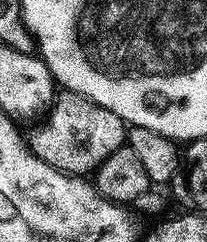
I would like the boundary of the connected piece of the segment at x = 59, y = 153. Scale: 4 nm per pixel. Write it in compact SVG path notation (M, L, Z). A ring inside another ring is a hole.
M67 91L57 92L47 113L48 118L32 134L27 134L26 144L35 157L42 159L50 167L73 175L88 175L106 159L110 159L110 155L114 155L114 151L125 148L126 122L118 115L114 115L114 111L106 111L106 107L102 107L82 95Z

